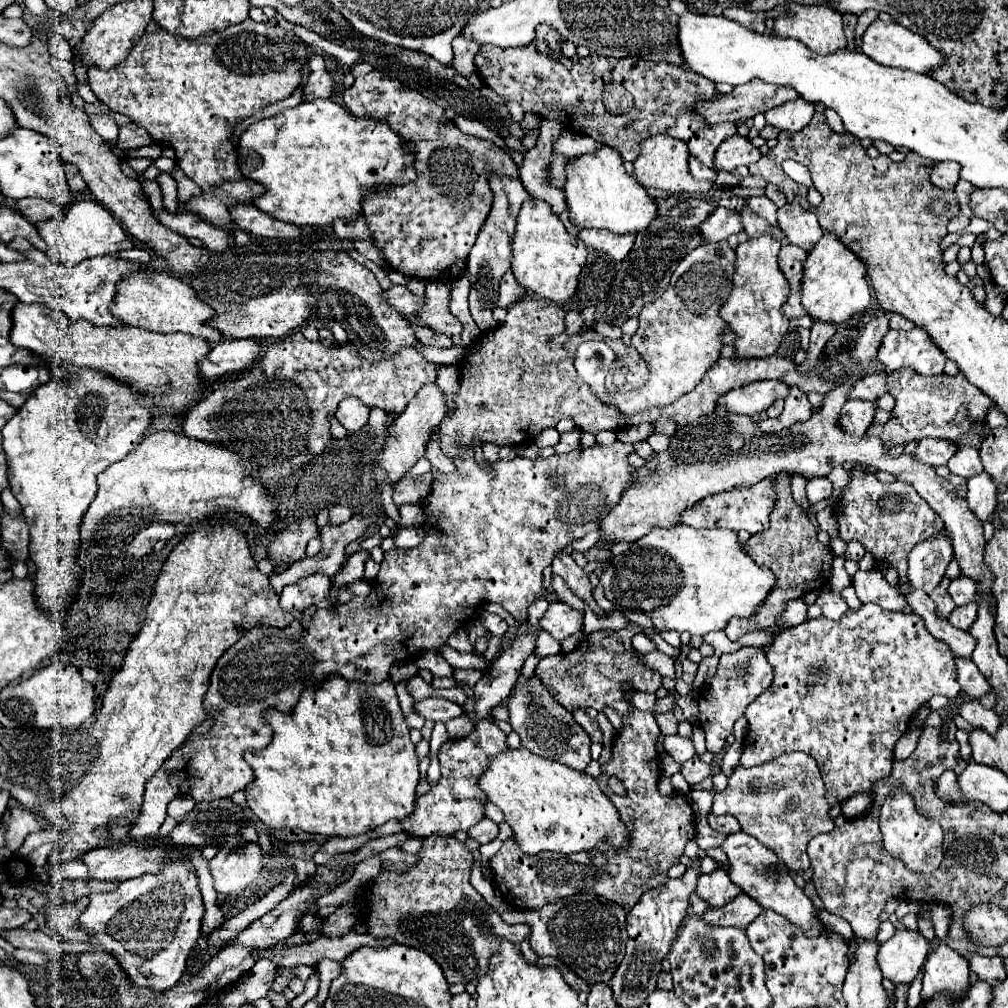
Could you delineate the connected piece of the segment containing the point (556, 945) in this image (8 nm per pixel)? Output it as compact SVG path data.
M474 853L474 867L472 867L472 885L484 895L484 899L508 921L508 923L524 923L530 927L530 945L538 955L554 955L560 961L564 961L578 977L582 977L586 983L594 985L598 981L608 983L622 957L624 957L624 945L628 941L626 933L626 911L612 901L600 899L596 895L570 895L566 899L560 899L556 903L550 903L542 909L524 909L518 911L514 907L508 907L502 903L498 893L494 893L494 885L482 877L480 871L480 853Z

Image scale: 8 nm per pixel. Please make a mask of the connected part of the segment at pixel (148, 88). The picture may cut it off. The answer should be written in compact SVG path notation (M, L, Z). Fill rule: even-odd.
M252 19L198 39L184 39L170 35L166 29L158 29L156 33L144 33L122 65L108 71L90 65L88 83L100 103L130 117L138 127L144 127L156 143L174 147L178 167L206 191L220 181L242 179L236 163L236 147L230 143L234 127L258 113L262 107L290 97L302 81L306 57L306 45L294 33L282 29L280 25L256 23Z

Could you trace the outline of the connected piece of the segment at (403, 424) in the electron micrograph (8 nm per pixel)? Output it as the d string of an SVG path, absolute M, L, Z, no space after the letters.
M430 383L430 385L422 385L420 391L416 393L416 397L408 403L406 411L400 413L392 427L388 429L388 437L386 437L386 443L384 443L384 449L378 457L378 463L386 469L388 477L392 483L396 483L424 453L426 453L426 443L428 443L428 435L432 431L432 427L436 427L444 415L448 411L448 405L446 405L446 397L442 397L440 389L436 383Z

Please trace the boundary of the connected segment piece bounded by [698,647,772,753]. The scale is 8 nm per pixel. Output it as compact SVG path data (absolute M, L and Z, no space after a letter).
M744 647L730 655L720 655L716 675L702 687L698 705L700 705L700 723L706 733L706 747L710 753L720 753L726 745L726 737L732 733L732 727L738 717L744 715L746 707L760 697L772 683L772 667L766 659L764 649Z

